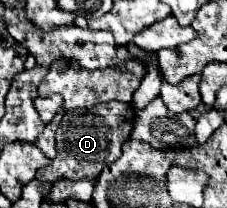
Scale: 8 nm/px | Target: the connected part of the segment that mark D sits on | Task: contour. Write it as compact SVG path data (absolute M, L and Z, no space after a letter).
M108 101L94 105L92 109L72 109L64 113L56 131L56 157L40 173L38 181L54 183L58 179L96 179L100 169L120 157L122 143L130 137L134 121L134 107L122 101Z

